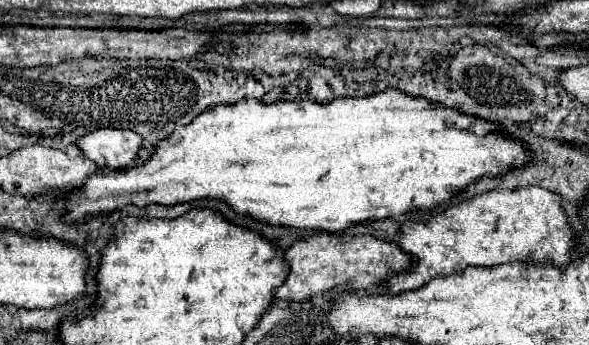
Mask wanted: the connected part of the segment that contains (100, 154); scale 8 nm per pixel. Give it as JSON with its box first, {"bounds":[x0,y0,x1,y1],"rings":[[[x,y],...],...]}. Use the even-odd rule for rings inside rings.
{"bounds":[76,128,142,170],"rings":[[[100,128],[78,138],[76,146],[98,168],[120,170],[130,166],[130,162],[136,158],[142,146],[142,136],[128,130]]]}

